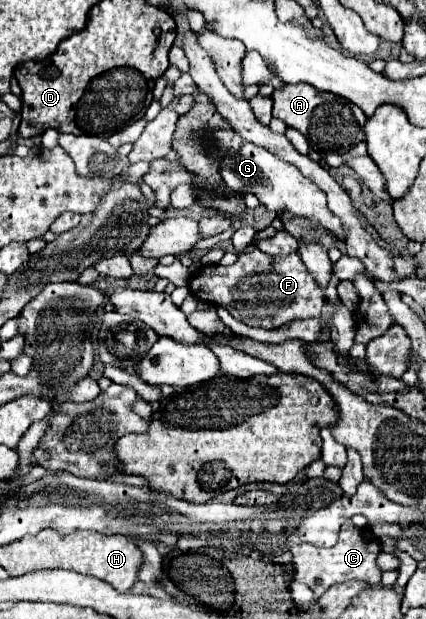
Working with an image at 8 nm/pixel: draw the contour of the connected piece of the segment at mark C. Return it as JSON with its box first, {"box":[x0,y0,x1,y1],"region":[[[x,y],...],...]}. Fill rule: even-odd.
{"box":[289,521,381,597],"region":[[[347,521],[341,527],[337,545],[333,545],[329,549],[313,547],[309,543],[301,543],[301,545],[293,545],[289,551],[293,553],[293,565],[297,569],[295,581],[299,581],[299,583],[307,585],[309,589],[313,589],[313,593],[317,597],[321,597],[331,585],[345,583],[349,579],[365,581],[373,587],[381,583],[381,569],[377,565],[377,555],[381,553],[381,541],[367,527],[359,529],[351,521]]]}

